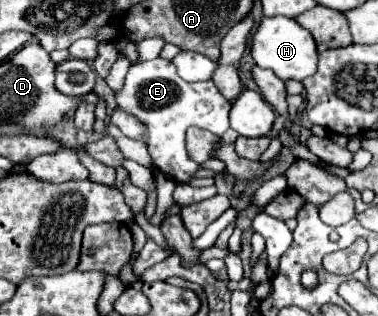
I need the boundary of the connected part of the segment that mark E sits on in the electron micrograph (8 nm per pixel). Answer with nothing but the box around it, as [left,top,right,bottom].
[115,58,229,182]

